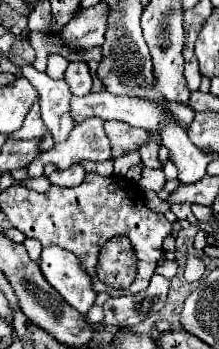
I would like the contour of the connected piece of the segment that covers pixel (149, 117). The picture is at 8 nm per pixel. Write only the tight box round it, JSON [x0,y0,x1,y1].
[70,90,194,132]

